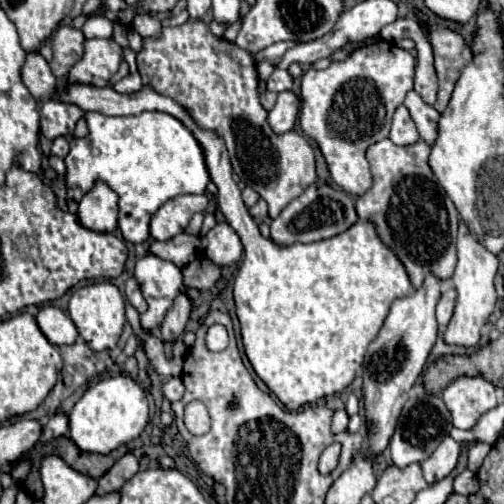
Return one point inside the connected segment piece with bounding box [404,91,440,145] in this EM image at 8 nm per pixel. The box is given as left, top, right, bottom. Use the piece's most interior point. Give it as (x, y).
(426, 118)

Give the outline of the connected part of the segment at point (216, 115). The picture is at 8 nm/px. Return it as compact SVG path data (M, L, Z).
M190 19L188 23L178 27L164 27L158 39L144 39L144 49L138 53L138 71L142 75L144 85L152 85L158 93L182 103L192 113L192 117L200 127L216 131L226 141L226 149L230 153L230 163L234 173L248 187L260 193L260 197L268 203L272 219L280 215L286 203L302 195L302 191L316 181L314 151L308 145L308 141L296 131L276 135L266 121L268 113L264 111L258 99L258 73L256 73L254 55L240 49L234 43L214 37L204 21Z

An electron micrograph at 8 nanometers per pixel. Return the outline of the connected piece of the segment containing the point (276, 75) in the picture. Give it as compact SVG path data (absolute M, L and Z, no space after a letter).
M276 67L270 75L270 79L266 81L266 89L268 91L274 91L274 93L280 93L280 91L288 91L292 89L292 77L288 71Z

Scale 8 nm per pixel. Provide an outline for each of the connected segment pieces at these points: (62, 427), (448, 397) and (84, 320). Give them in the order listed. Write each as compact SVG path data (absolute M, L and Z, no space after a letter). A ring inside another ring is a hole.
M54 415L44 427L42 427L42 437L40 437L40 443L48 443L56 437L62 437L62 435L68 435L68 417L66 415Z
M460 377L442 391L442 401L452 413L452 425L472 429L478 419L498 405L496 387L482 377Z
M108 281L92 283L92 285L86 285L86 287L74 289L72 299L68 303L68 313L70 313L70 319L74 321L78 333L84 337L84 341L88 343L88 347L92 351L114 349L120 335L122 335L122 327L126 323L124 299L122 299L118 287L108 283Z

